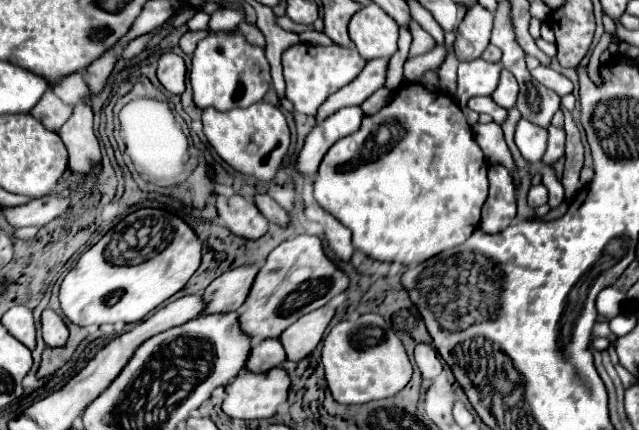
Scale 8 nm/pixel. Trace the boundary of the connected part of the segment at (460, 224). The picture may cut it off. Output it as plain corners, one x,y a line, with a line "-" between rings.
404,83
396,91
394,99
384,109
380,109
374,115
366,115
362,119
362,127
356,133
336,141
328,149
328,153
324,155
324,159
320,163
318,175
314,179
314,197
316,197
316,201
320,203
322,209
332,213
332,217
338,217
338,221
344,223
352,231
352,245
354,245
354,249
366,253
368,257
372,257
376,261
384,261
384,263
398,261
402,265
418,265
418,263
426,261
428,257
434,257
436,253
442,253
446,249
452,249
452,247
464,243
474,233
474,229
480,223
482,205
484,205
484,201
488,197
488,163
484,161
484,153
478,147
478,143
474,141
472,129
466,123
466,117
460,111
460,107
456,105
454,99
450,99
444,93
430,91
424,85
420,85
420,83

